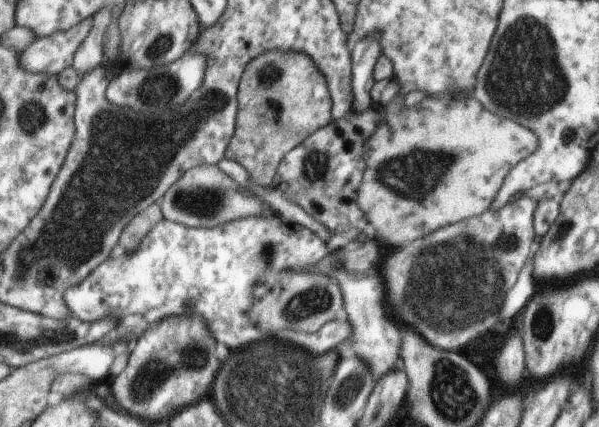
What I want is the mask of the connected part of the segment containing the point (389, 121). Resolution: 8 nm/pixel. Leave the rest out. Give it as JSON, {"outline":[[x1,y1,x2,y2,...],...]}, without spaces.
{"outline":[[427,96,423,98,419,104,412,107,405,106,403,98,399,97,397,100,391,101,386,105,381,105,380,109,381,112,383,112,381,126,374,132,372,138,367,139,365,144,366,170,365,178,362,179,361,191,358,195,358,205,359,208,366,213,371,226,374,228,375,233,373,238,381,240,381,244,385,244,385,246,395,246,395,248,397,248,397,246,405,246,405,244,409,244,409,242,413,242,413,240,417,240,417,238,423,238,425,234,435,232,435,230,441,228,441,226,454,225,483,214,490,209,490,205,494,202,494,199,497,198,498,192,501,190,502,184,510,174,510,171,513,170,518,162,531,156,541,143,538,139,538,135,531,132,531,129,519,124,518,121,503,118,499,116,498,113,483,108,483,105,478,100,475,100,473,96,468,96,466,99,445,99,439,98,439,96]]}

